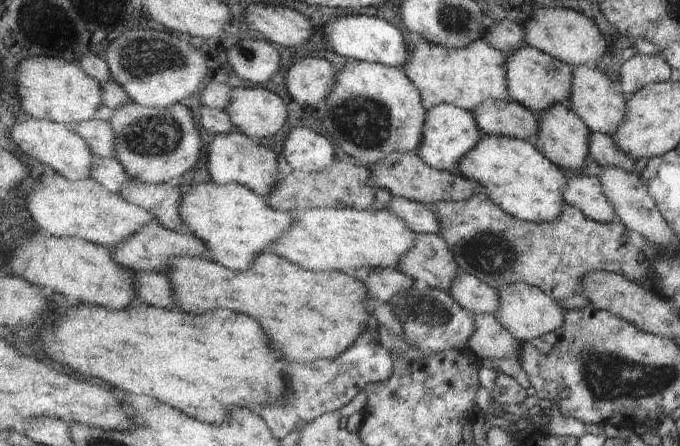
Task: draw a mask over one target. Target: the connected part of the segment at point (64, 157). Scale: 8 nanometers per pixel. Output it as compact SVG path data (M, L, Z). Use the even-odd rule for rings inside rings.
M28 116L10 128L10 137L28 157L54 168L70 181L90 177L92 173L96 156L91 152L86 140L68 125Z

